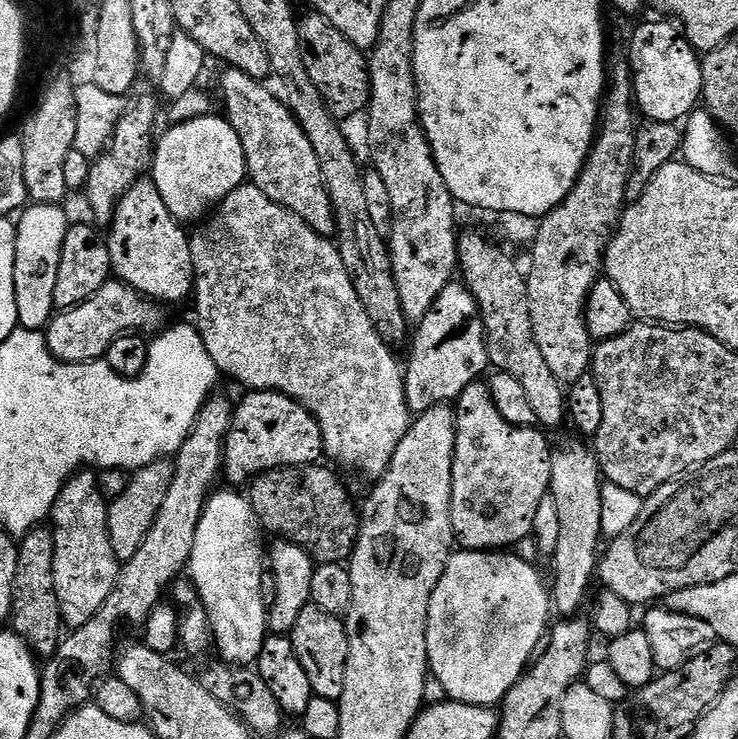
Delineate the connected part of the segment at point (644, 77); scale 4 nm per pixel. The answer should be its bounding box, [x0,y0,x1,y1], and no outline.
[630,20,704,124]

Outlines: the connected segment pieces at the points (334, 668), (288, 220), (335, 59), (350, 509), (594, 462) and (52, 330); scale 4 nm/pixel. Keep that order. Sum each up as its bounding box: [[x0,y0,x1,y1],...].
[[290,603,348,702],[191,182,414,478],[299,11,370,121],[250,462,361,564],[550,439,604,618],[46,278,165,364]]

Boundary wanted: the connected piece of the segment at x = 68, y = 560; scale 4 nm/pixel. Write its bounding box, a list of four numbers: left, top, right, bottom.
[50,470,122,630]

